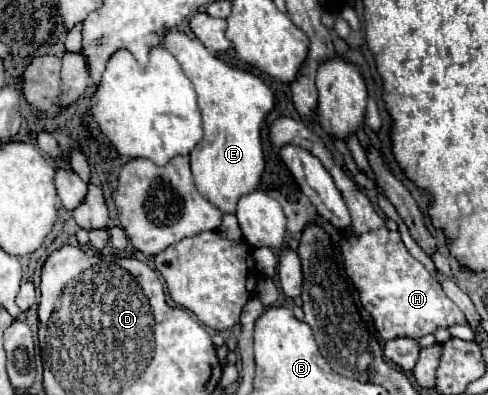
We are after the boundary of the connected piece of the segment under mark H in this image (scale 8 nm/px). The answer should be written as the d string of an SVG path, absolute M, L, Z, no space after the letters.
M280 116L270 126L270 140L278 142L278 146L300 146L312 152L324 168L332 174L336 186L346 198L348 210L352 214L352 228L344 232L342 236L342 254L344 254L344 266L346 274L352 278L354 286L360 292L362 306L372 314L374 326L382 340L392 340L398 336L412 336L422 338L430 332L436 332L438 328L450 328L454 325L464 325L467 321L456 304L444 294L438 280L430 276L430 272L420 264L404 246L402 238L394 240L392 230L386 228L386 222L382 216L376 214L370 200L356 190L356 184L342 172L342 168L336 166L330 150L324 146L324 142L304 126L304 122Z

